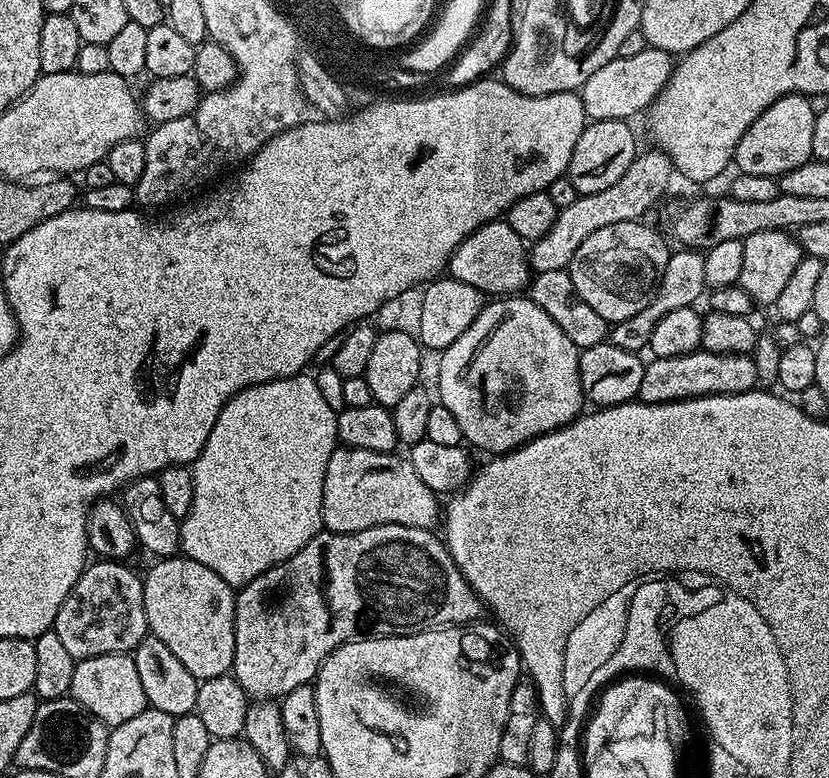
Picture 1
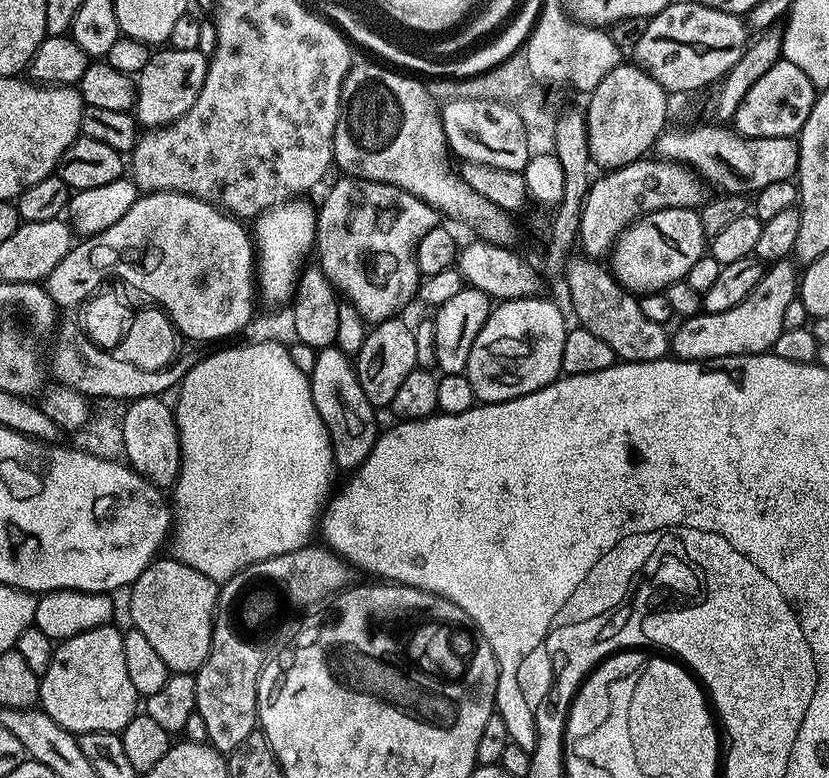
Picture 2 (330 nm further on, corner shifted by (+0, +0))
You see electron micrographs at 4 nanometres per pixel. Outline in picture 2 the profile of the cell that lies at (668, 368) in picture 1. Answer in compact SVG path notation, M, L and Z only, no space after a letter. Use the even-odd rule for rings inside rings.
M788 258L775 261L769 267L772 269L769 272L767 269L761 275L758 286L754 286L754 290L750 290L750 294L746 294L738 306L721 312L701 311L681 319L680 329L671 333L671 355L677 360L717 360L727 356L758 356L767 353L774 346L778 334L784 332L786 309L790 302L798 298L801 273L798 268L796 272L795 267L797 265Z

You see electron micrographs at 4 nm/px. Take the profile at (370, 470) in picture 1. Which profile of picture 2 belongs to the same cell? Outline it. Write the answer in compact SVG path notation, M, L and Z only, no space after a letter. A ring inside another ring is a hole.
M337 346L317 351L314 370L310 375L314 406L322 418L332 443L332 459L335 467L355 468L370 454L378 435L377 409L366 398L356 377L356 369L350 356Z

